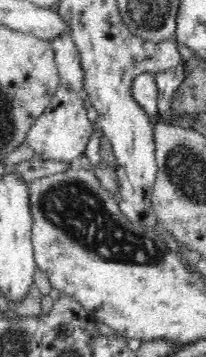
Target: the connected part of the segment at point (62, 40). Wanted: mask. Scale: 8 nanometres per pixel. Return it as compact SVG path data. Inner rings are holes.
M69 35L57 36L50 43L53 47L60 82L71 90L83 90L83 67L73 39Z

